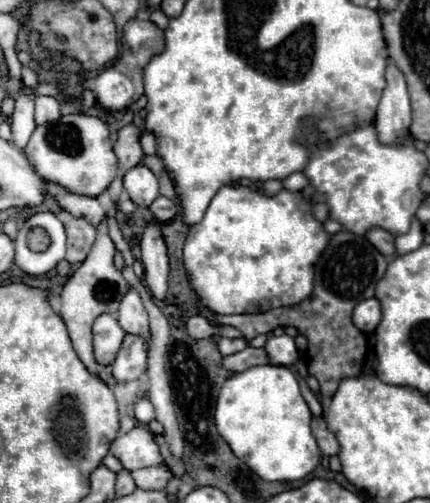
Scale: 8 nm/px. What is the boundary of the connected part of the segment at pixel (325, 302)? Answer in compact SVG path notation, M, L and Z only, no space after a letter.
M340 231L330 235L326 251L316 263L314 293L298 303L296 307L278 307L258 315L216 315L216 325L232 325L242 331L246 341L252 341L260 333L270 333L276 327L296 327L300 335L308 339L308 373L318 379L322 397L332 397L344 375L360 375L366 357L366 335L358 331L352 323L352 309L356 307L356 297L370 297L376 289L378 277L384 275L388 267L386 257L368 243L366 237L354 235L350 231Z

